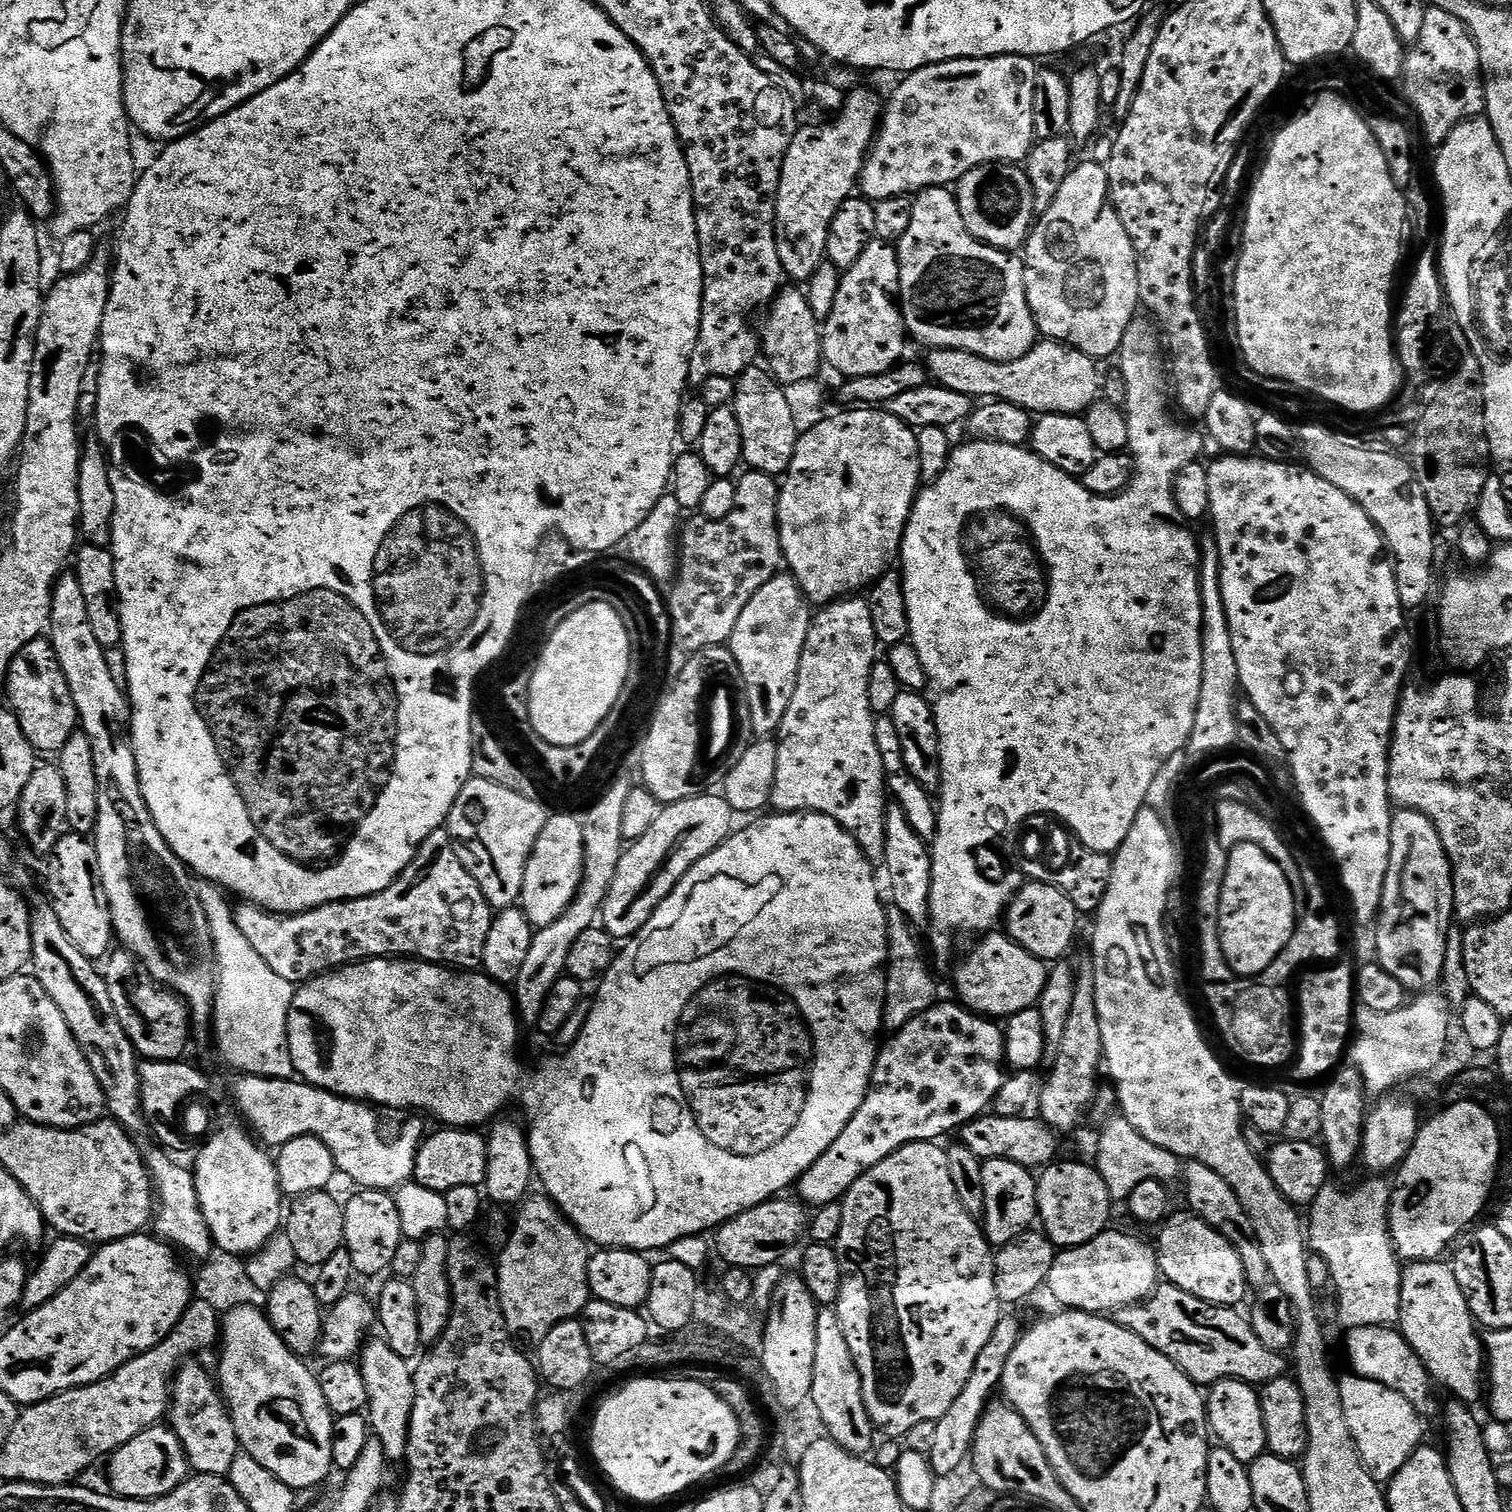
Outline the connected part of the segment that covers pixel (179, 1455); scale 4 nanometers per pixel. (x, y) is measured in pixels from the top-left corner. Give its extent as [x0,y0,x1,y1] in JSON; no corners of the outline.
[107,1426,190,1500]

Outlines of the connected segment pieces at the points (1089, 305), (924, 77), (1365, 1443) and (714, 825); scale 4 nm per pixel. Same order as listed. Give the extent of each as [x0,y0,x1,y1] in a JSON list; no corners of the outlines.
[[1022,163,1141,358],[859,56,1038,202],[1340,1374,1425,1484],[602,795,734,942]]

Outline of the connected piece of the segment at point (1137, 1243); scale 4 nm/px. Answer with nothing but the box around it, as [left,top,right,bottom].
[1046,1230,1161,1314]

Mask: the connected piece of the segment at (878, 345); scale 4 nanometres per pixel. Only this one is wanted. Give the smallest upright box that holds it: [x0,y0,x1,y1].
[822,239,906,378]

